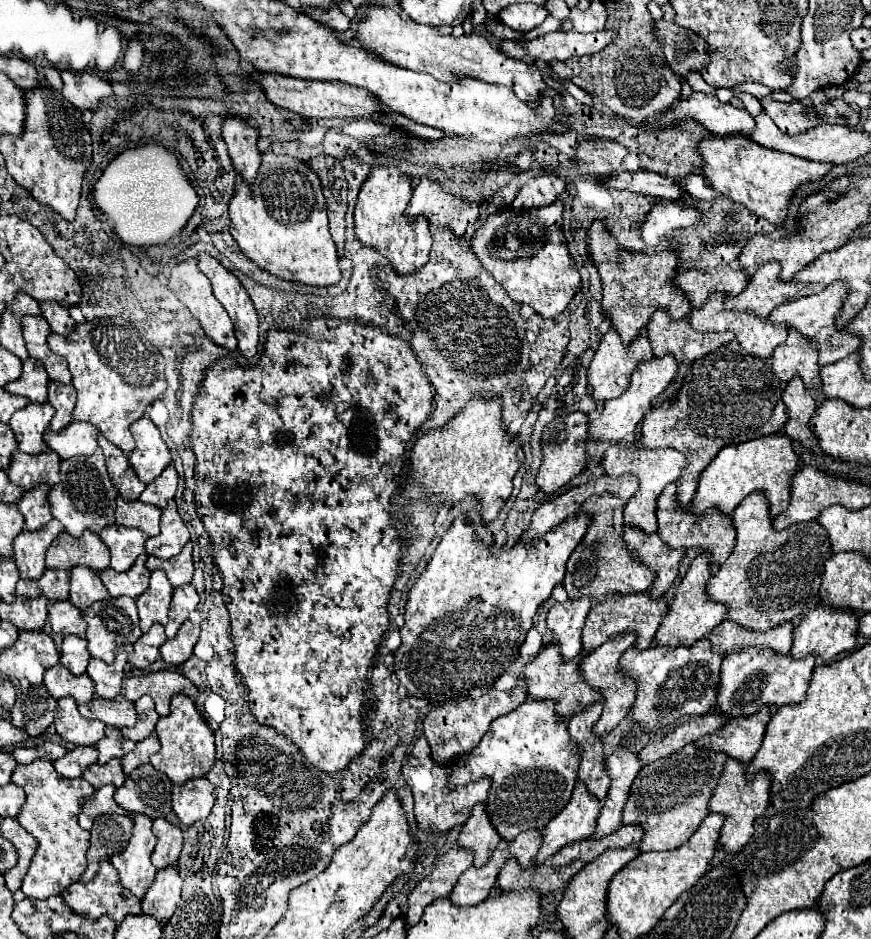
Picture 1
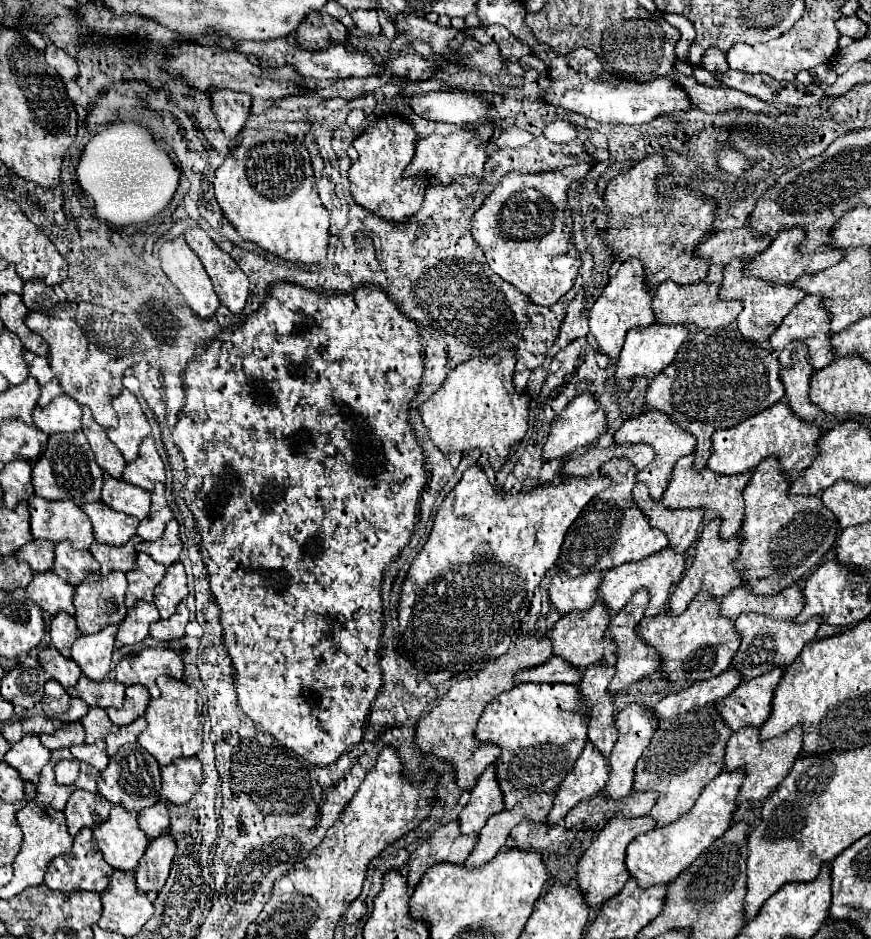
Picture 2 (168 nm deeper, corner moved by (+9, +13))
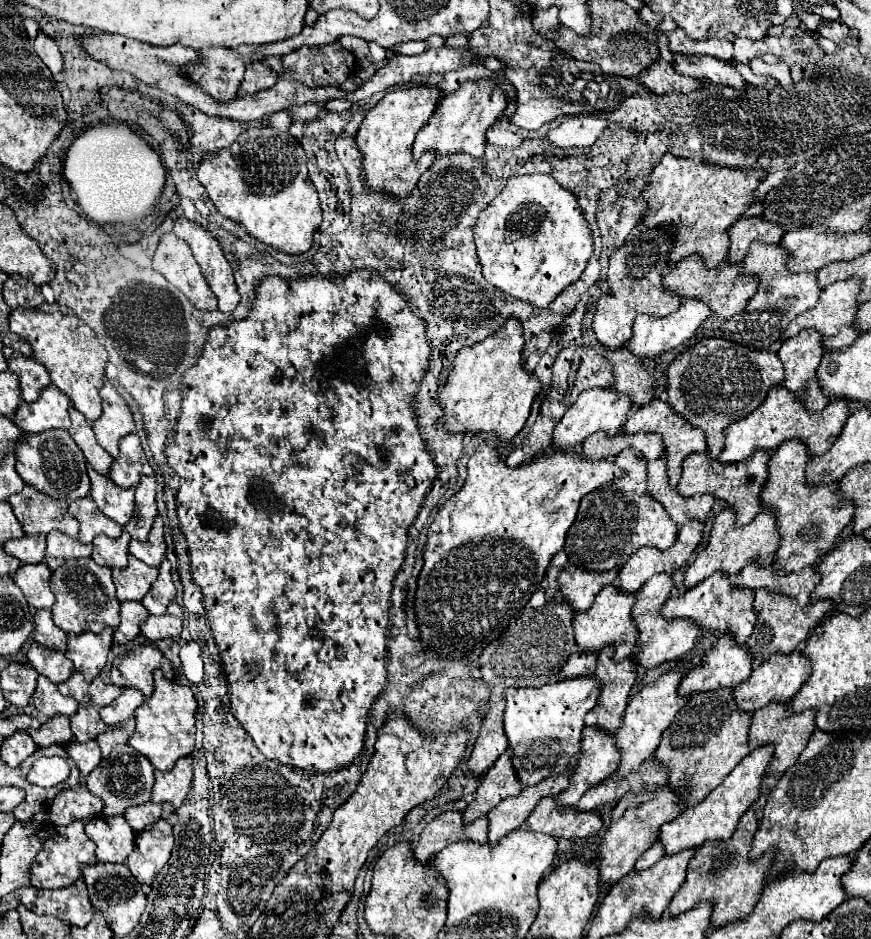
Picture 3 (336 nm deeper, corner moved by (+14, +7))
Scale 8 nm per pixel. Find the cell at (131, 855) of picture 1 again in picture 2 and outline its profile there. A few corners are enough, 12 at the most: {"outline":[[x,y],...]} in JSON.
{"outline":[[113,806],[93,830],[107,864],[137,872],[147,850],[137,812]]}

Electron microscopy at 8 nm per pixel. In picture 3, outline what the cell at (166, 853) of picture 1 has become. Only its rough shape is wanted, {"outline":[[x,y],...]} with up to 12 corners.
{"outline":[[148,802],[128,808],[124,818],[142,832],[162,814],[162,806]]}

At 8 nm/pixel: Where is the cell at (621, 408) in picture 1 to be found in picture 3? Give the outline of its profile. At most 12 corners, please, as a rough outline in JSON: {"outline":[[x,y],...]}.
{"outline":[[702,300],[668,316],[640,314],[630,352],[654,358],[694,336],[710,316]]}

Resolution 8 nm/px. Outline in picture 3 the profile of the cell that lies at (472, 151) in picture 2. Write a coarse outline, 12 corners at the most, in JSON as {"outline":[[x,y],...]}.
{"outline":[[494,78],[444,96],[414,140],[414,158],[484,156],[486,128],[510,96]]}

